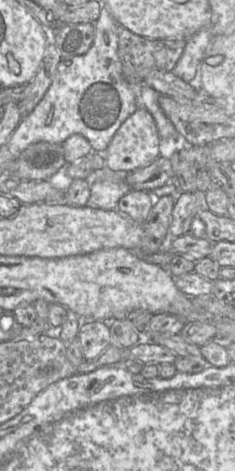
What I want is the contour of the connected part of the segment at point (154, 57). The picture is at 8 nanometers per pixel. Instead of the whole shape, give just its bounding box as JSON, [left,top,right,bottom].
[118,26,186,84]

